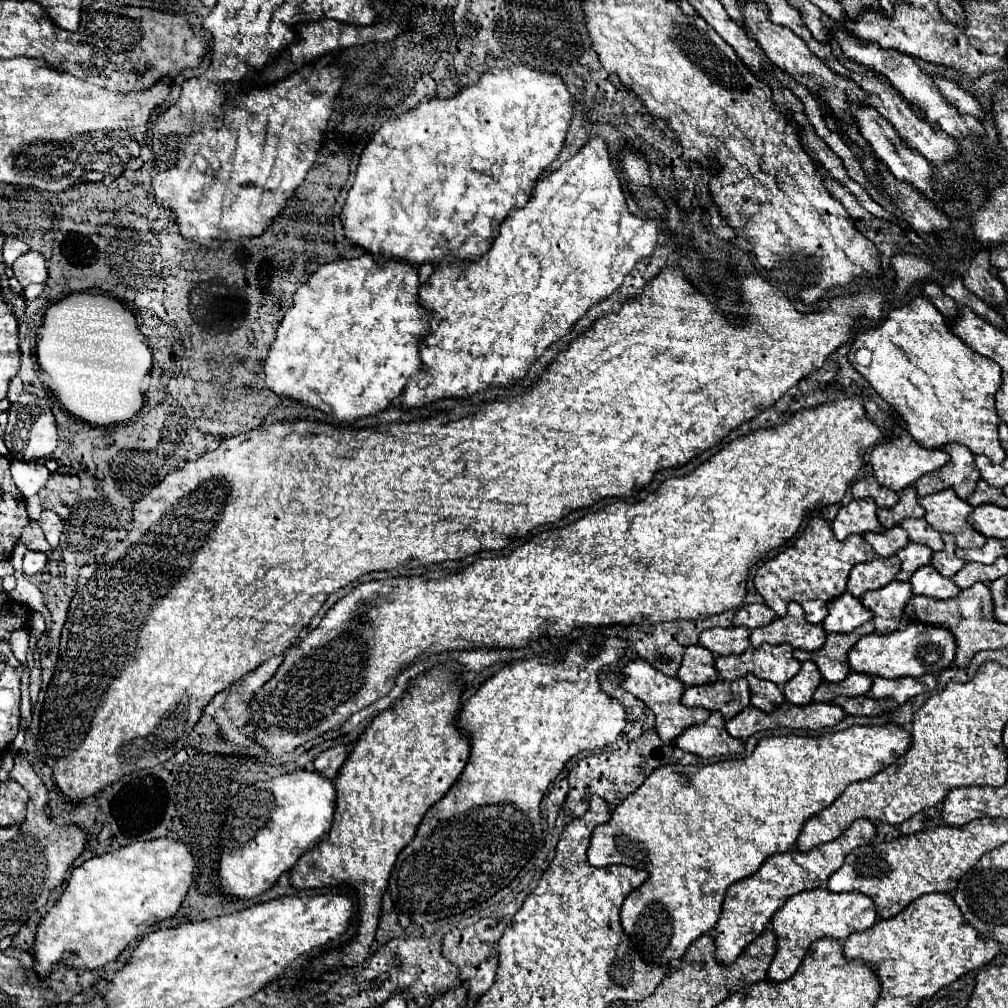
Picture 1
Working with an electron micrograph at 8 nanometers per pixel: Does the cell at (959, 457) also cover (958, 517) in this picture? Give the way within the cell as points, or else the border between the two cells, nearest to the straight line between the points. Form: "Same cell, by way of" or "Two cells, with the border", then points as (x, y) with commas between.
Two cells, with the border (919, 497), (926, 497), (930, 494), (936, 494), (936, 492), (952, 489), (962, 500), (966, 500)

